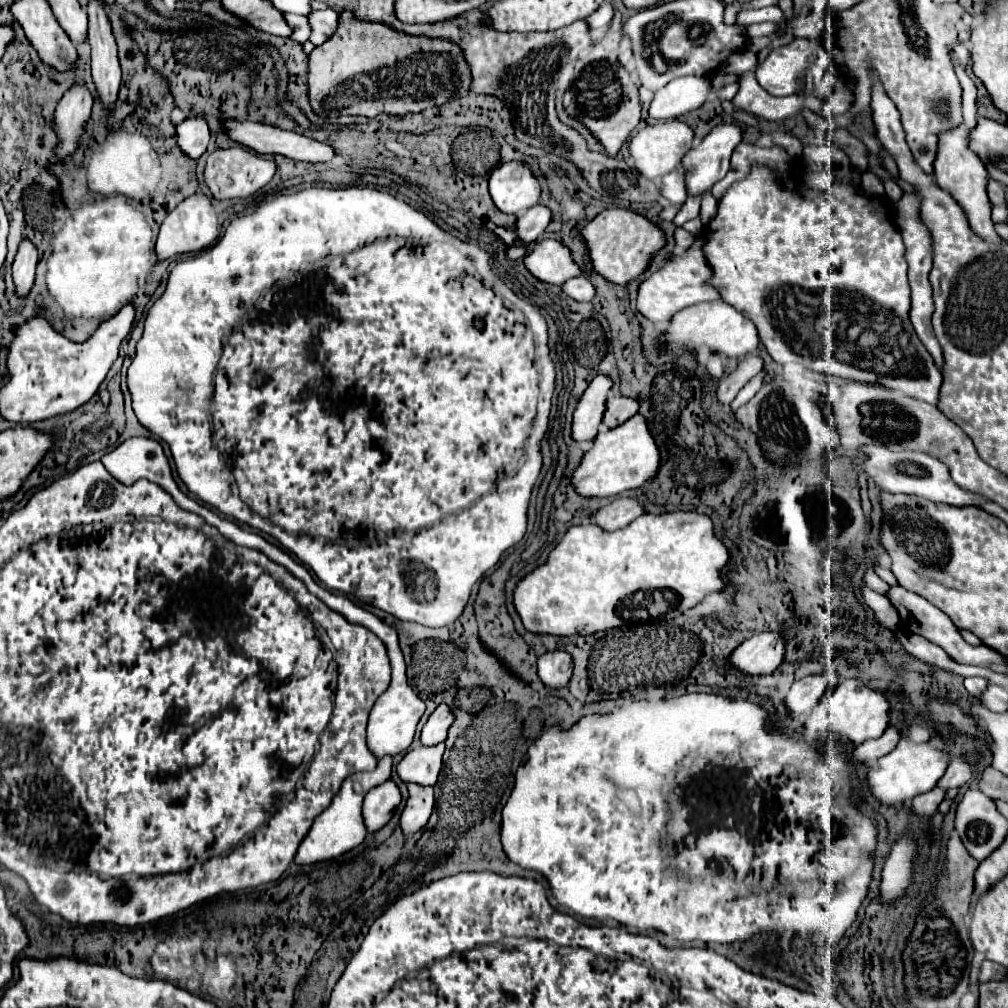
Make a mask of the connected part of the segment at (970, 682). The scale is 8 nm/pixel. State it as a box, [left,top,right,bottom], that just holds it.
[964,678,988,698]

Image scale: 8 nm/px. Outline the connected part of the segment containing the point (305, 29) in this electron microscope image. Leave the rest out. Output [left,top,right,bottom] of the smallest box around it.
[284,14,310,42]

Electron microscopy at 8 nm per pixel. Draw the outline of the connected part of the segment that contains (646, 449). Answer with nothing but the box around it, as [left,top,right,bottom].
[572,414,660,496]

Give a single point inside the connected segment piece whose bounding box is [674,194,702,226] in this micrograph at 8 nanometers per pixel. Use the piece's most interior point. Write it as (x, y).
(690, 210)

